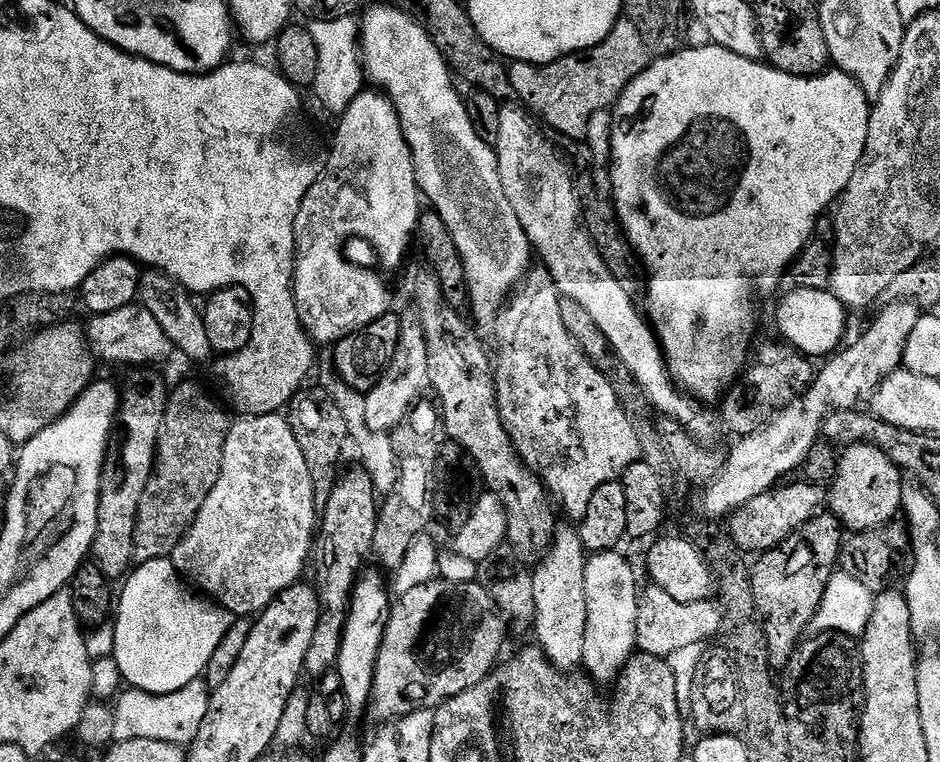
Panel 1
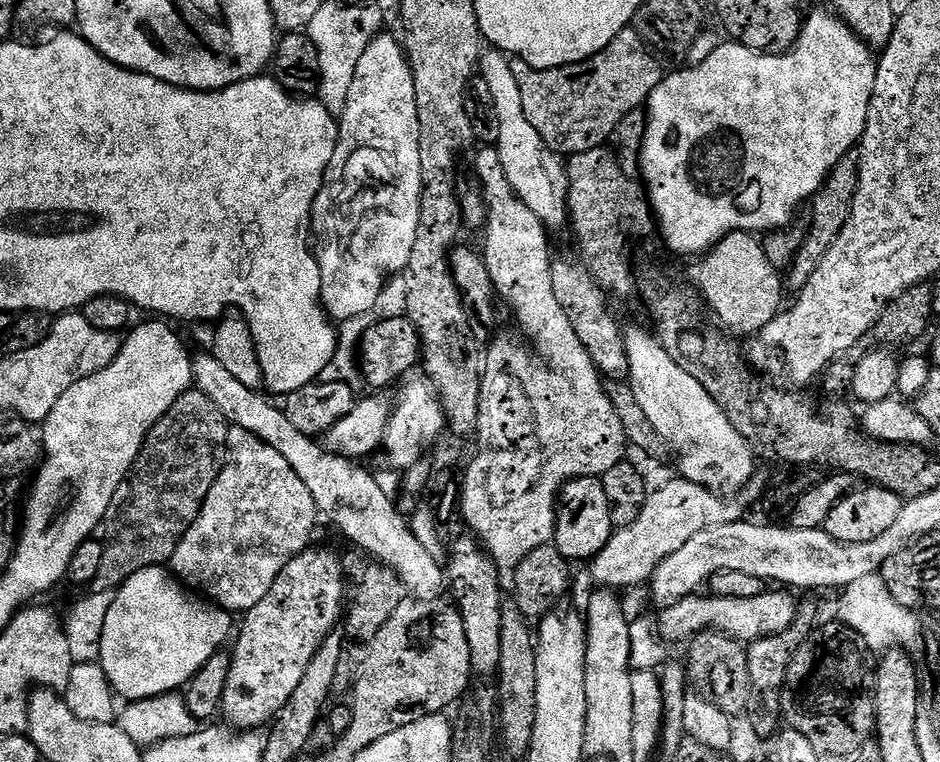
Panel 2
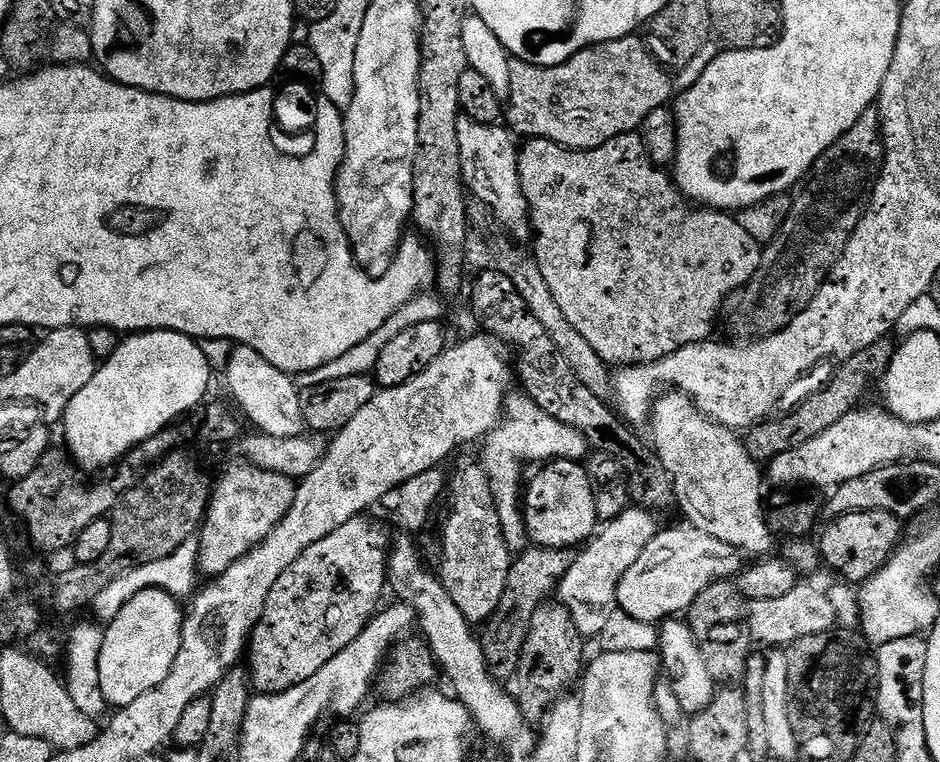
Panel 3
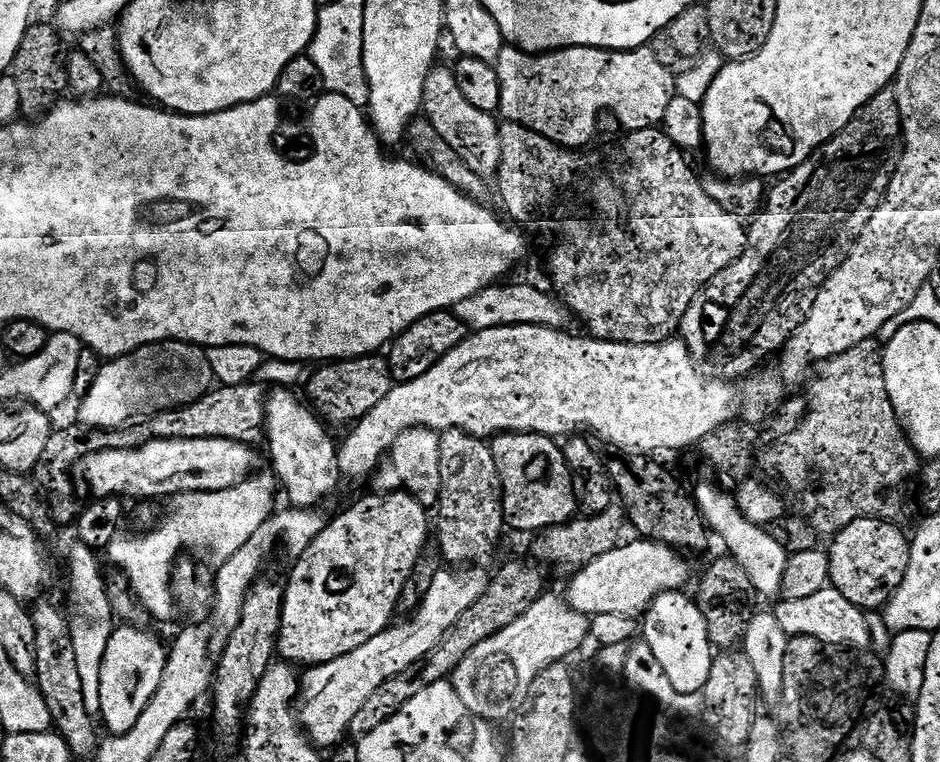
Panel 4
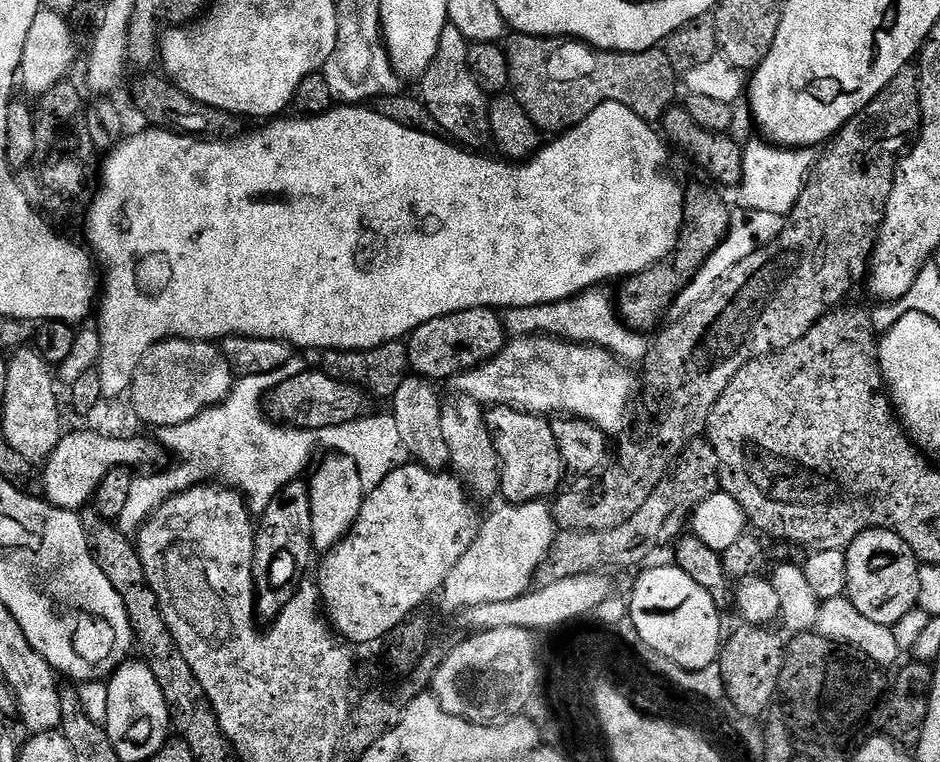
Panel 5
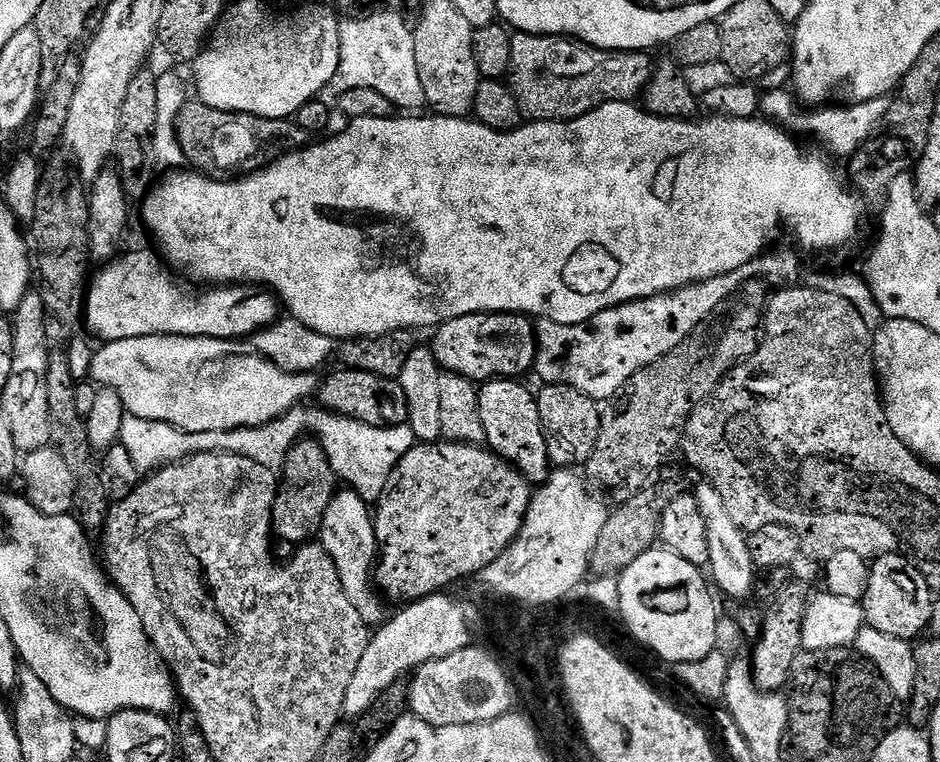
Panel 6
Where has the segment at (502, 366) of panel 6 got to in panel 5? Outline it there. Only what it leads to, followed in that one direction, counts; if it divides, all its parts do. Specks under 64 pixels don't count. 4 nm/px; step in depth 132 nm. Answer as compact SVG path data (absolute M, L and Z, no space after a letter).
M471 308L449 316L439 316L415 328L406 340L406 364L417 377L428 382L451 381L460 373L491 360L504 349L505 343L506 332L501 317L490 308Z

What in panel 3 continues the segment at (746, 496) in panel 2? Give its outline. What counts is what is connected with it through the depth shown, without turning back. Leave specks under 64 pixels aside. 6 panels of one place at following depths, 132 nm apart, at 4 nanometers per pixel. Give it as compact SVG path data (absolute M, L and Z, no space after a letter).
M629 506L621 516L607 521L598 534L583 545L570 570L560 581L559 603L570 610L574 626L578 626L585 638L599 637L612 612L618 608L616 595L626 570L630 570L634 562L638 562L638 554L642 554L642 550L656 537L658 525L652 516L655 515L651 511L639 506Z

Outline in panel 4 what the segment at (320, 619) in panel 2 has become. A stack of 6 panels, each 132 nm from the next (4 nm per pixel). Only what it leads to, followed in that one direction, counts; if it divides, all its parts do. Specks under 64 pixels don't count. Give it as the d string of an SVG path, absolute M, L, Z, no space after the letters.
M389 490L372 496L364 496L357 504L352 504L341 516L329 519L324 525L324 529L310 542L310 546L295 561L296 564L289 574L288 580L284 584L284 609L280 619L280 643L278 645L278 656L281 661L293 666L315 666L334 662L334 658L342 658L342 654L350 654L350 650L358 650L358 646L366 646L370 638L382 634L393 623L392 615L396 612L396 607L400 604L400 595L404 592L404 587L408 584L408 579L412 576L412 571L416 568L416 563L420 560L420 555L424 552L424 547L428 544L428 528L430 532L430 520L428 524L429 509L424 508L415 498L405 490Z

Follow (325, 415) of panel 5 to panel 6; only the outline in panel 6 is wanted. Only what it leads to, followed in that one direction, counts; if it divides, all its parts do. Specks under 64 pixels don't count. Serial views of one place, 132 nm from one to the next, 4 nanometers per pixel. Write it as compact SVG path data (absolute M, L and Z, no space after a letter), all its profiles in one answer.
M341 367L339 371L319 381L318 404L321 409L375 428L398 428L408 424L407 398L396 380L387 380L378 374L366 374L353 368Z

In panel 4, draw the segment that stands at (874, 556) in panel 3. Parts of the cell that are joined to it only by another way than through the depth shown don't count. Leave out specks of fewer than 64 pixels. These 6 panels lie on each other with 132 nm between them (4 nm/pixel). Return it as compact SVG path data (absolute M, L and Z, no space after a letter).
M859 520L850 522L850 526L846 526L838 535L831 537L830 544L832 548L827 549L827 554L831 587L838 589L850 602L854 602L854 606L865 610L883 609L893 593L902 586L906 576L911 552L909 537L907 535L904 537L900 526L887 520Z

